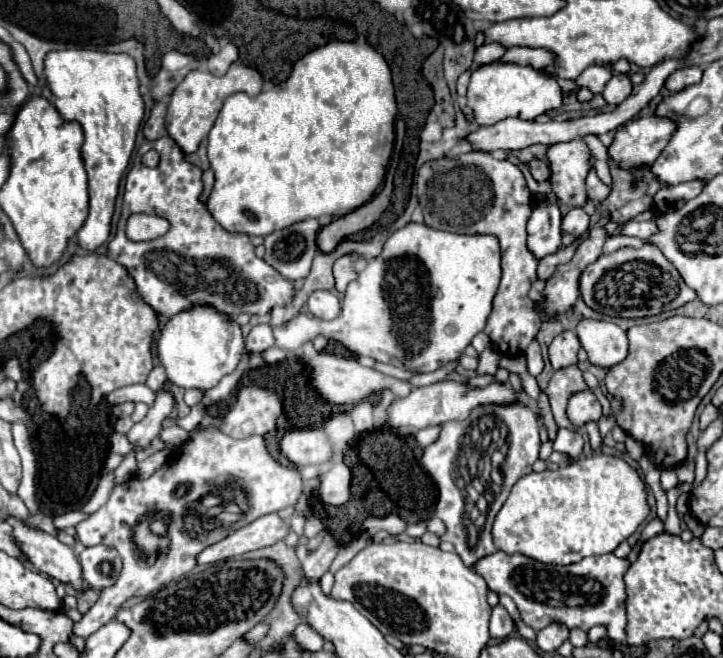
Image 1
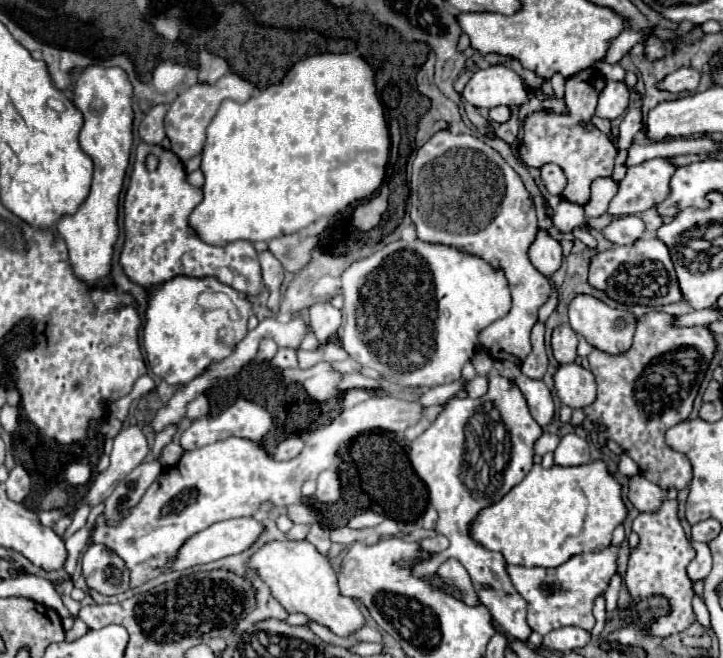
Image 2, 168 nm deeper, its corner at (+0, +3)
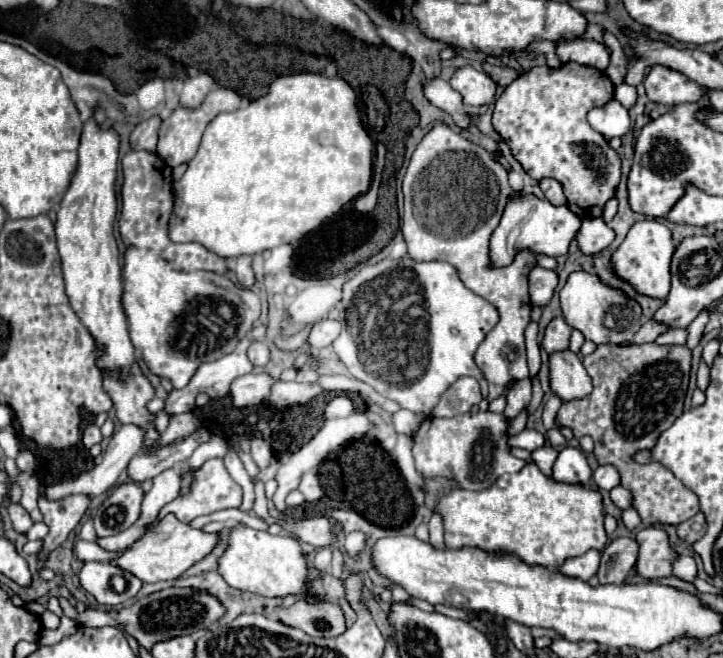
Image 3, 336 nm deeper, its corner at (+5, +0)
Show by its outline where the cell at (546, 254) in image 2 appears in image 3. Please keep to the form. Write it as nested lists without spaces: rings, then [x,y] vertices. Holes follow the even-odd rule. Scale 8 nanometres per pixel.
[[[533,267],[529,273],[529,303],[531,307],[545,307],[549,299],[553,297],[553,291],[557,287],[557,273],[543,269],[543,267]]]

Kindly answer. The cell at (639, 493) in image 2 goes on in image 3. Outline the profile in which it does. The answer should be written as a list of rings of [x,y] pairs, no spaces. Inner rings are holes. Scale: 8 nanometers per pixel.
[[[621,485],[613,487],[613,489],[609,491],[609,497],[611,497],[611,501],[613,501],[619,509],[627,509],[627,507],[633,505],[633,501],[631,501],[631,493],[629,493],[625,487],[621,487]]]

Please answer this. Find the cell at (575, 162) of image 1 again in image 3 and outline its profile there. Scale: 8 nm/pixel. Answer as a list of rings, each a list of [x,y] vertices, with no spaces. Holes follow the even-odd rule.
[[[569,61],[557,69],[541,65],[521,73],[513,83],[503,89],[503,93],[495,101],[493,127],[508,145],[515,159],[533,179],[557,179],[567,195],[567,207],[581,219],[601,217],[605,203],[615,197],[621,179],[621,159],[617,151],[613,151],[607,139],[601,133],[593,131],[587,123],[587,111],[609,103],[613,99],[613,91],[615,85],[603,71],[599,73],[599,69],[595,67]]]

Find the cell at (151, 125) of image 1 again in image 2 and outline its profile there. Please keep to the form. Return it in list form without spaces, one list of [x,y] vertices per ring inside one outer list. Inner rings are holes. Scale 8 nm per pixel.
[[[158,104],[144,116],[144,120],[142,120],[140,128],[138,128],[144,142],[160,144],[166,138],[166,132],[164,132],[164,116],[166,116],[166,112],[168,112],[168,106]]]

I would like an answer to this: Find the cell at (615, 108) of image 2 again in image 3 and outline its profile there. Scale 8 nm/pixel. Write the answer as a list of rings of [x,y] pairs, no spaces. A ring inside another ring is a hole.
[[[611,99],[603,107],[591,109],[589,115],[587,115],[587,121],[589,121],[589,125],[595,131],[599,131],[607,139],[623,137],[631,129],[631,121],[629,121],[627,109],[621,103],[617,103],[615,99]]]

